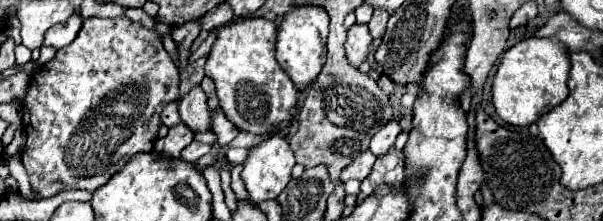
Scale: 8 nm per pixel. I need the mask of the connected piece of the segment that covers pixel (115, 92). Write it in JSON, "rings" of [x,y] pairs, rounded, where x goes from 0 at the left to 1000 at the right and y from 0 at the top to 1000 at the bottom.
{"rings":[[[209,72],[139,90],[126,181],[109,217],[100,217],[90,271],[53,344],[40,443],[36,579],[43,597],[43,652],[33,688],[33,724],[50,796],[56,905],[123,851],[156,869],[206,760],[219,706],[252,688],[255,643],[262,633],[262,579],[269,570],[265,507],[275,471],[295,452],[295,389],[295,299],[272,226],[262,154]]]}

